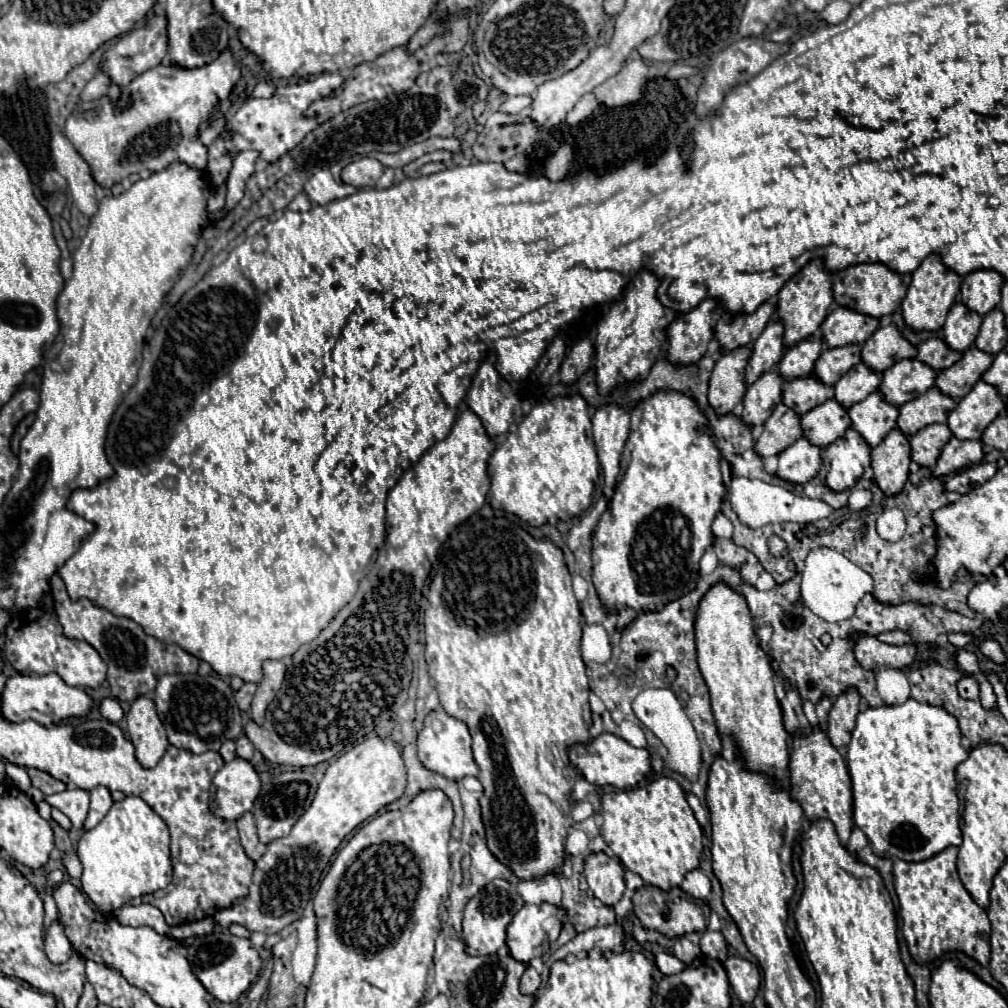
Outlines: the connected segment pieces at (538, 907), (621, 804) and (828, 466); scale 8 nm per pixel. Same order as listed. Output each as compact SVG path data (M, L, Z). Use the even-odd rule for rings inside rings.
M548 902L542 904L526 904L510 922L506 930L506 944L510 946L510 954L520 962L530 962L536 956L542 956L550 950L550 946L558 940L562 930L562 918L566 918L566 910L562 906L554 906Z
M662 776L642 788L608 792L602 796L602 816L604 822L600 826L600 834L610 846L610 850L622 860L628 870L640 874L648 884L670 890L674 886L680 886L686 872L698 868L698 856L702 852L702 828L694 818L694 812L686 802L684 790L676 780Z
M848 428L844 436L822 448L826 486L838 492L852 488L870 466L870 452L872 448L854 428Z

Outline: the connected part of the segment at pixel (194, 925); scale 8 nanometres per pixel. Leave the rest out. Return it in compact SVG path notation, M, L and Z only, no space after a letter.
M208 917L199 921L187 922L171 927L170 937L177 940L186 940L190 937L203 936L212 932L214 928L214 918Z

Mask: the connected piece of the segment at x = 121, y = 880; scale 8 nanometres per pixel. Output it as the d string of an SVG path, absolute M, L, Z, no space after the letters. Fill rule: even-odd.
M126 796L122 802L114 802L106 818L94 830L84 832L78 842L78 858L84 868L80 878L84 894L98 912L112 914L132 898L166 888L172 880L168 844L168 826L142 798Z

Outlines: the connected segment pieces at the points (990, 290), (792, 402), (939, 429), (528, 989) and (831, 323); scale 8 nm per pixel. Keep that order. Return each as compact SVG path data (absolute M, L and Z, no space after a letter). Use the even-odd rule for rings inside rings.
M976 270L964 276L960 298L966 306L984 316L996 306L1000 306L1002 286L1004 278L996 270Z
M814 374L788 380L782 388L782 402L794 408L798 414L806 414L814 406L834 398L834 386L820 382Z
M930 424L918 430L916 436L910 436L912 460L924 468L934 468L942 448L950 438L952 438L952 432L946 424Z
M528 966L526 972L524 972L524 976L522 976L522 980L520 980L520 990L522 990L522 994L530 994L530 996L536 994L538 988L540 988L540 984L542 984L540 974L538 974L532 966Z
M838 306L834 308L822 324L822 336L828 346L846 346L846 344L864 344L874 330L878 330L880 320L860 314L856 310Z

